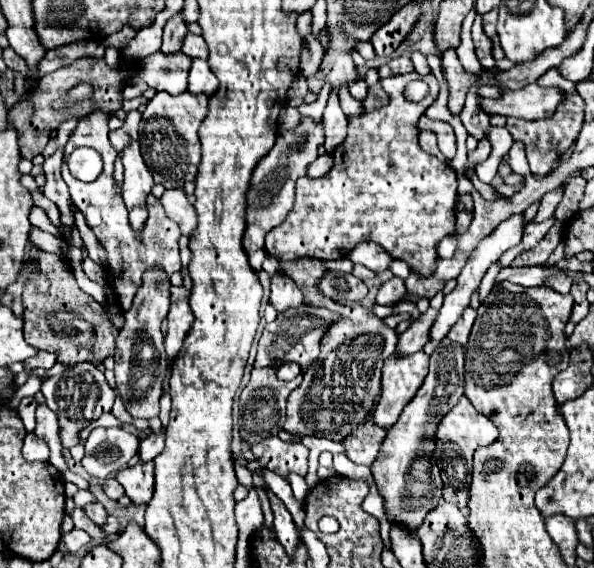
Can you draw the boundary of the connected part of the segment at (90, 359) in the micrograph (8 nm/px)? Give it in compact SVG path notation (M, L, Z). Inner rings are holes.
M42 253L38 261L40 271L50 279L50 291L38 295L32 283L24 289L24 339L40 351L56 353L56 361L74 367L76 363L102 363L106 357L114 355L114 345L118 337L118 327L108 319L104 309L86 295L66 261L56 255Z

